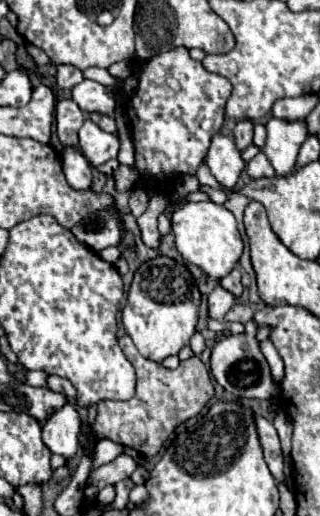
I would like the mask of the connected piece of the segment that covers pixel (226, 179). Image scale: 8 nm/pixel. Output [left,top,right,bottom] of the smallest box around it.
[206,134,244,188]

